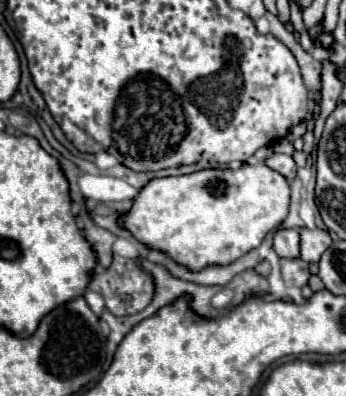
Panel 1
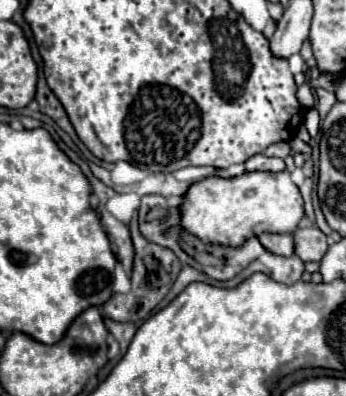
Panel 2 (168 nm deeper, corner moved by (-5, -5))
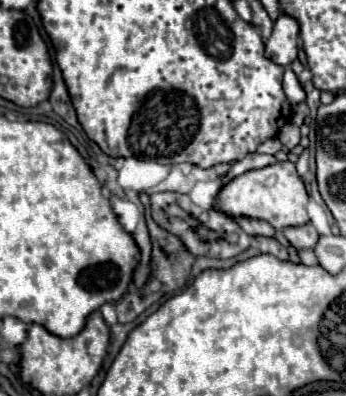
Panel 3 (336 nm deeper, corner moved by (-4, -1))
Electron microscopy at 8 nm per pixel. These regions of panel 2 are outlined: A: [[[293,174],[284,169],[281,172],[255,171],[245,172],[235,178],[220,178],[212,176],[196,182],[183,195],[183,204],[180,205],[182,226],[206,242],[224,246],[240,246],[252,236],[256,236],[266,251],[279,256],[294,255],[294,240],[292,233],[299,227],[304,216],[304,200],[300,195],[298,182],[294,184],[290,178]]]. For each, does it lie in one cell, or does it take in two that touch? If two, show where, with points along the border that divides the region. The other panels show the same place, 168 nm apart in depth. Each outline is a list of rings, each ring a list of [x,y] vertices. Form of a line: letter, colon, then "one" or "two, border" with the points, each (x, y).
A: two, border (291, 234), (262, 232), (257, 237)

